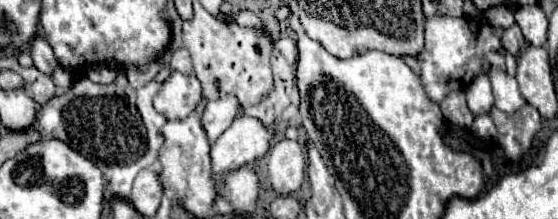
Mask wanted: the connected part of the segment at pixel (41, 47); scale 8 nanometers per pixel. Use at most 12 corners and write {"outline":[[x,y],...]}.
{"outline":[[36,36],[32,40],[34,66],[52,76],[58,62],[50,44]]}

